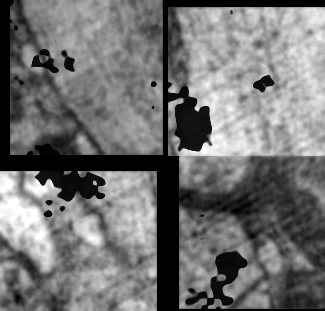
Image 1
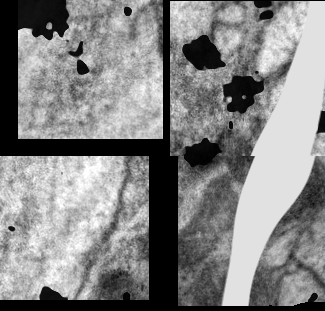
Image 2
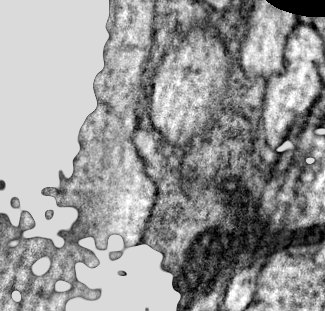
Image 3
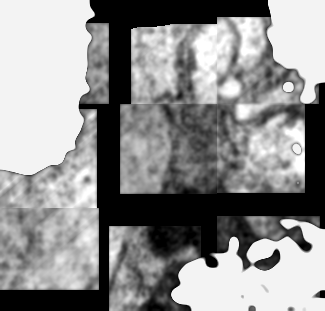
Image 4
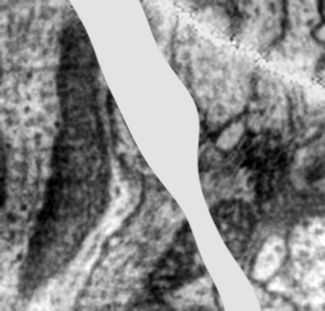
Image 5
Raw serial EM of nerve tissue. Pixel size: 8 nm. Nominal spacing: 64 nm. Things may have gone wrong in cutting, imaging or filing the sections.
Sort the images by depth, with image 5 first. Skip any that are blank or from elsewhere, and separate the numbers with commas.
5, 3, 1, 2, 4

